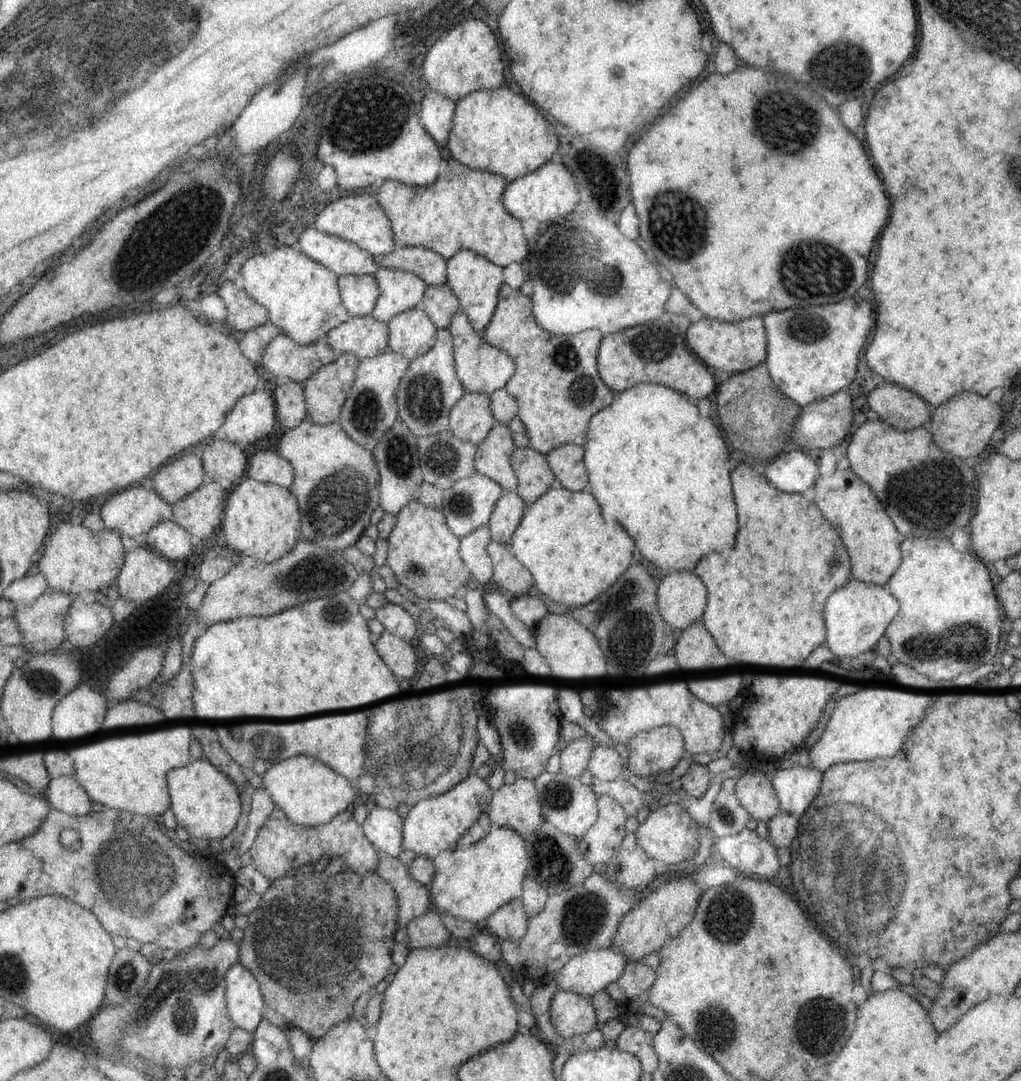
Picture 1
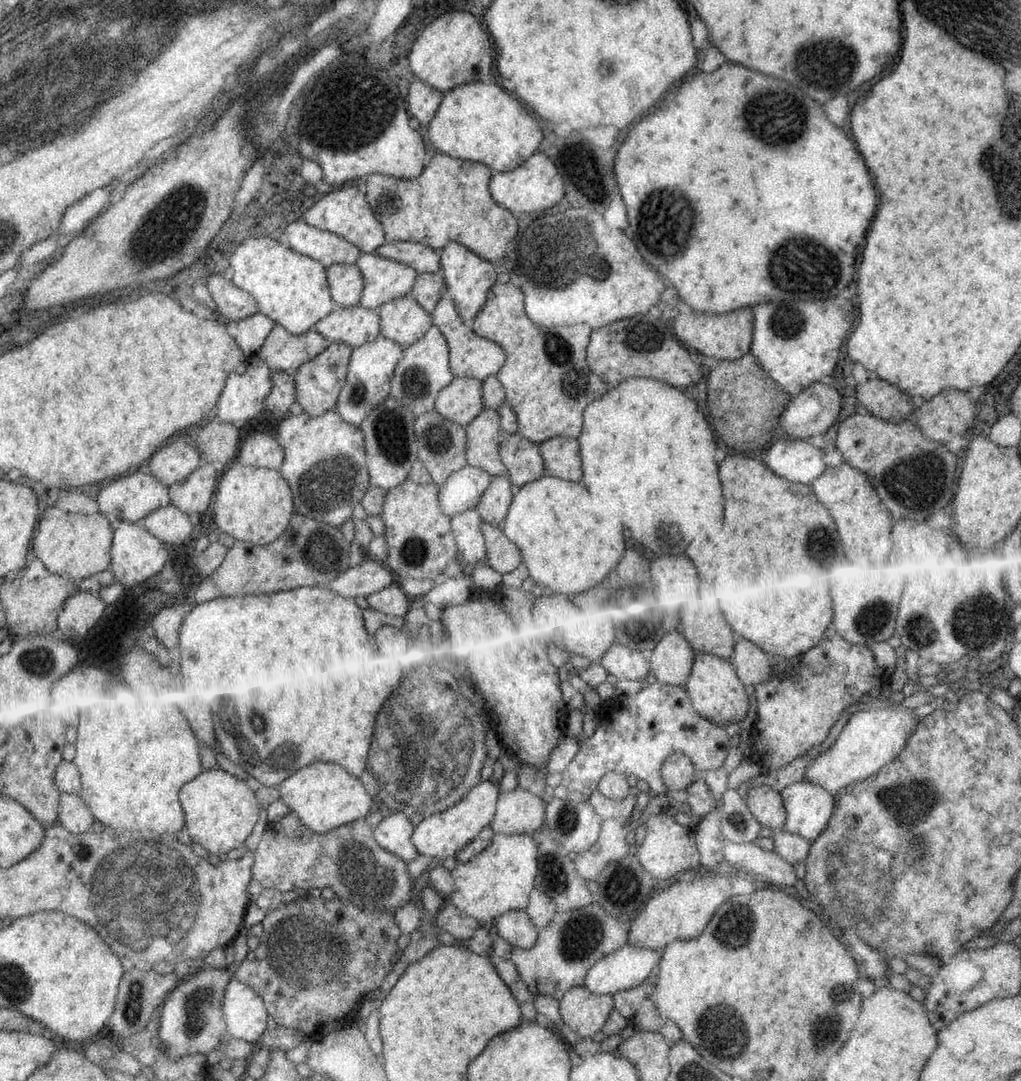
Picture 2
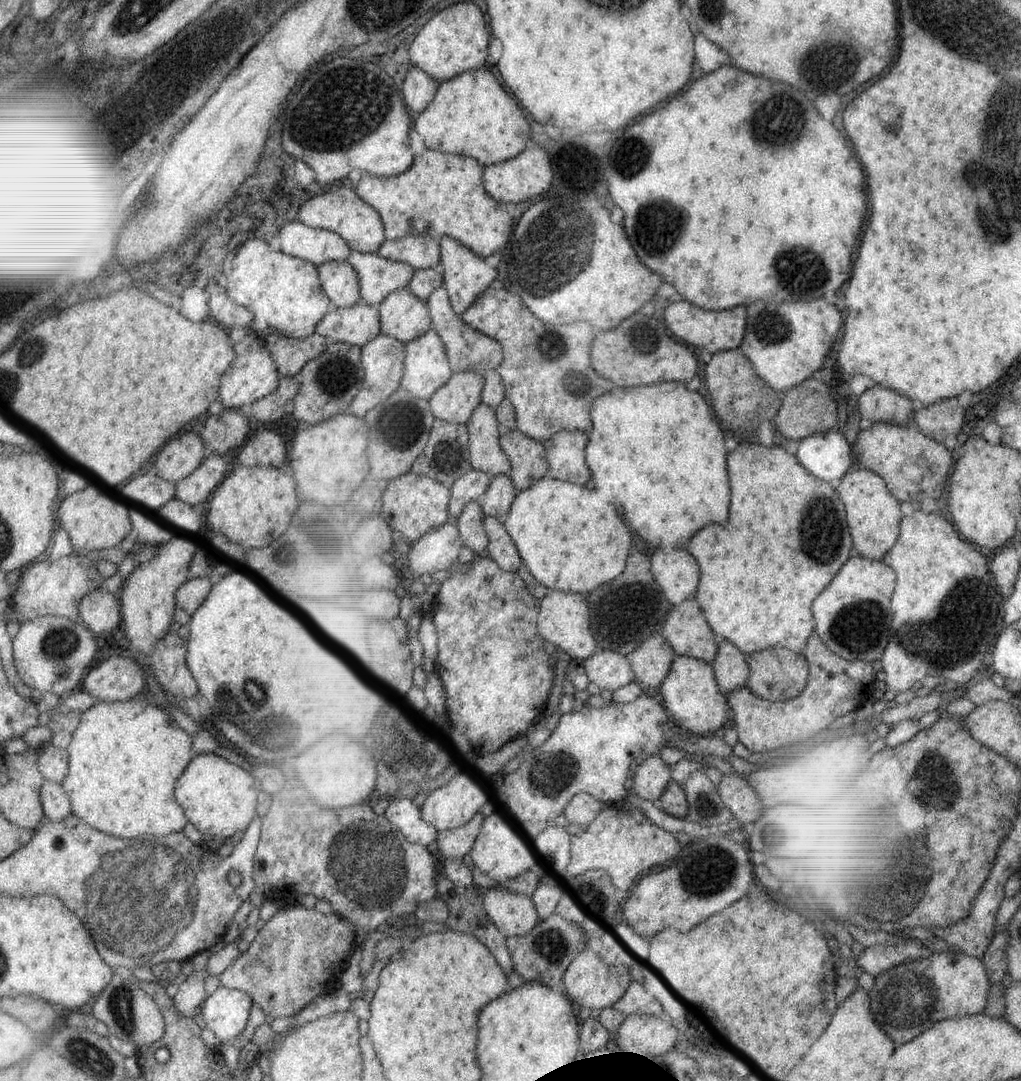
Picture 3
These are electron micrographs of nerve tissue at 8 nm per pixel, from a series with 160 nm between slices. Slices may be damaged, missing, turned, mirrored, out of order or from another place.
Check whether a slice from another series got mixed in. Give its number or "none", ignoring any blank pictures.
none

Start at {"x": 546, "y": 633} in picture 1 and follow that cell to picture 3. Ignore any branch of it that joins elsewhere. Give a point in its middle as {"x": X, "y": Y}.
{"x": 562, "y": 618}

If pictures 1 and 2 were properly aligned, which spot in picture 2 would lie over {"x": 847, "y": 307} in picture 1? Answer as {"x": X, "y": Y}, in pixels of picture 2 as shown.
{"x": 838, "y": 299}

